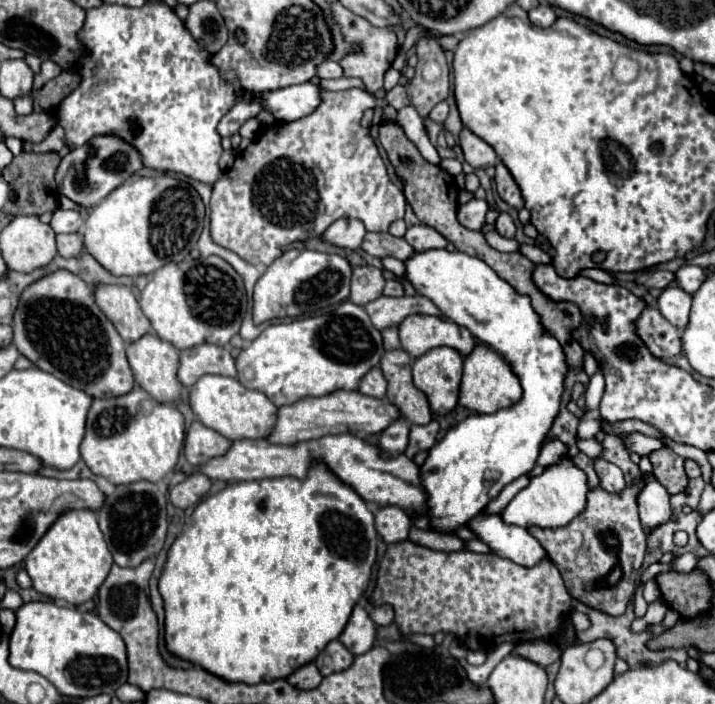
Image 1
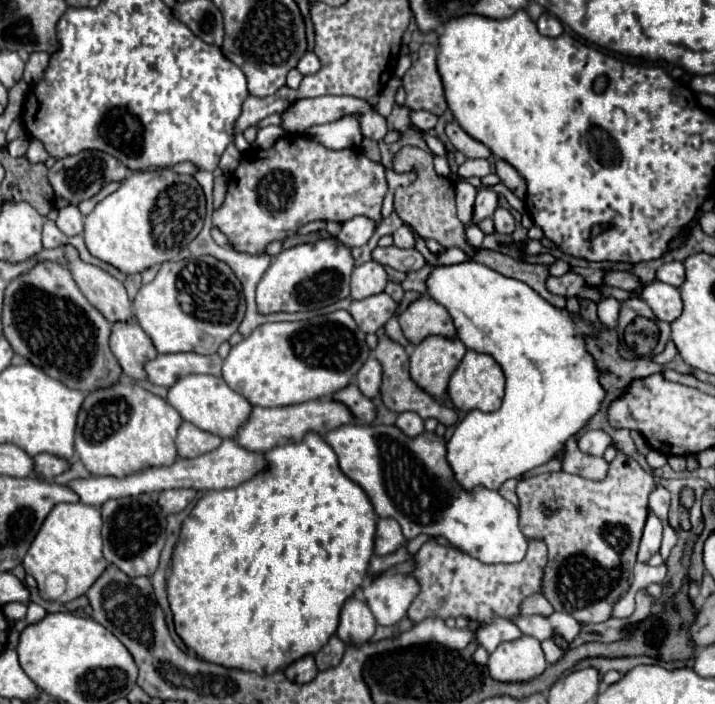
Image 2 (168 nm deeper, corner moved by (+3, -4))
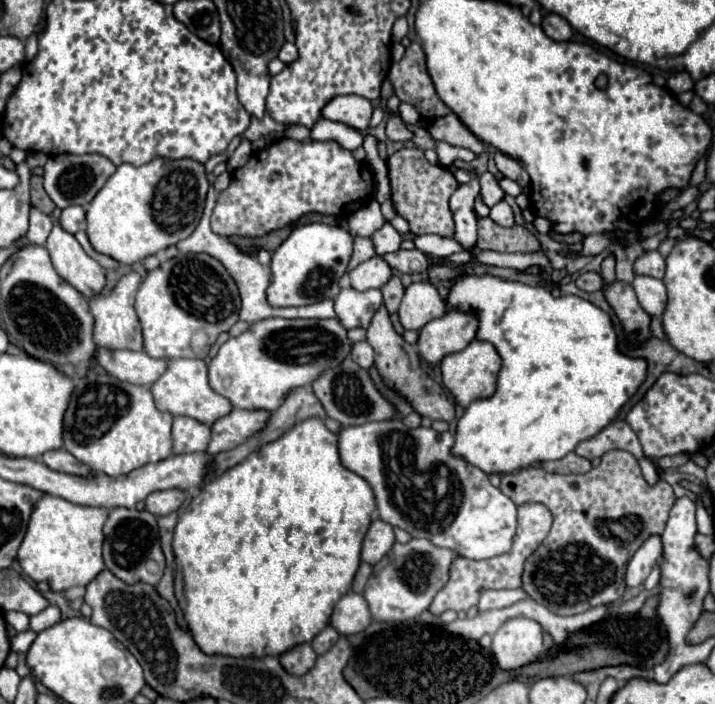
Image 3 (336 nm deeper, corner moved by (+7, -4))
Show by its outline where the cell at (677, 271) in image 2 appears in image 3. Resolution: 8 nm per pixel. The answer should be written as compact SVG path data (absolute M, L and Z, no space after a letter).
M646 251L642 257L638 257L634 261L634 271L638 275L650 275L650 277L656 277L656 279L662 279L664 277L664 257L658 253L658 251Z

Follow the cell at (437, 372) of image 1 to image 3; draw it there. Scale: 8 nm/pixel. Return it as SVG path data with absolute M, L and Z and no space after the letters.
M452 309L420 329L418 353L426 363L436 365L442 357L462 351L476 337L476 329L476 311Z

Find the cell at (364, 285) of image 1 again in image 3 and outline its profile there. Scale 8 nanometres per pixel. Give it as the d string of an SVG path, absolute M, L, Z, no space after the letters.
M374 255L372 259L360 263L354 271L350 271L348 277L350 277L350 285L354 289L358 289L358 291L380 289L380 287L384 287L390 281L392 269L382 257Z

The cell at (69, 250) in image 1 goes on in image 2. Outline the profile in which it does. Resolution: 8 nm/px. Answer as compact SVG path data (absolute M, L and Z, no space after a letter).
M46 221L44 231L42 231L42 243L46 249L62 247L66 243L66 235L54 225L54 221Z

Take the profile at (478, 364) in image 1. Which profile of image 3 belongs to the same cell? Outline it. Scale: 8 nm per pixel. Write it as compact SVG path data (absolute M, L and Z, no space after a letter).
M474 339L466 349L458 351L458 353L450 353L442 359L442 379L444 379L446 389L456 397L458 405L466 409L472 401L490 397L494 393L496 375L500 371L500 365L502 365L502 359L492 343Z

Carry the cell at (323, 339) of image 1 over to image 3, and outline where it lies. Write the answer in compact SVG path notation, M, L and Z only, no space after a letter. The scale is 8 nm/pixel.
M270 317L256 321L238 337L230 337L220 345L218 355L208 365L208 383L210 387L226 397L236 409L264 409L274 411L282 405L284 397L302 385L310 385L324 369L340 365L350 355L352 343L346 337L346 329L338 319L280 319Z

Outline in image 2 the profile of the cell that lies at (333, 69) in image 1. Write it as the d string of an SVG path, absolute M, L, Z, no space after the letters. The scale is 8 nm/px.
M308 51L302 59L300 59L300 63L298 63L298 67L296 67L302 75L312 75L312 73L318 73L320 71L320 59L312 53L312 51Z

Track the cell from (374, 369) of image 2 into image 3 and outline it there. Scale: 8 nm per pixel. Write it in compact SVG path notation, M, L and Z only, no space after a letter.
M366 341L354 343L350 357L352 357L360 367L364 367L364 369L370 369L372 363L374 363L374 351L372 351L372 347L370 347Z

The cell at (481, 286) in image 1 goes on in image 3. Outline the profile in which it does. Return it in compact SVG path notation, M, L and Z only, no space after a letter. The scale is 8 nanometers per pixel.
M462 275L450 289L448 303L452 309L476 309L480 321L476 339L490 341L502 357L494 395L470 403L458 421L456 445L452 447L454 455L464 457L484 473L510 473L534 463L564 457L574 451L580 441L592 439L608 427L646 381L648 361L620 353L610 315L578 295L552 297L550 291L542 287L502 281L492 275Z

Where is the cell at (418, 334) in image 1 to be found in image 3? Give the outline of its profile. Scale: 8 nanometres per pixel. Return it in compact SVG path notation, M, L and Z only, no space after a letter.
M414 281L406 287L398 315L404 329L418 331L428 321L444 315L444 301L430 281Z

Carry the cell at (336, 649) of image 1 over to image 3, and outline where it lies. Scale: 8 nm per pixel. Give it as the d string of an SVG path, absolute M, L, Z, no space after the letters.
M326 625L326 627L312 639L312 649L314 649L318 655L322 655L322 653L326 653L326 651L336 643L338 637L340 637L340 635L336 633L336 629L332 629L332 625Z

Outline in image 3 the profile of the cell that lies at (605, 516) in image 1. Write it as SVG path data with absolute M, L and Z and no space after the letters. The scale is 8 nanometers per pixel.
M624 451L606 453L600 465L590 469L586 475L558 475L548 473L540 467L512 471L500 475L500 491L510 497L516 505L526 501L544 503L554 515L550 535L524 561L522 589L536 603L544 605L556 615L578 615L596 605L608 605L620 599L620 595L626 591L624 575L630 557L650 535L660 535L664 531L668 513L676 501L674 491L666 481L660 479L656 485L648 485L642 477L638 461Z

